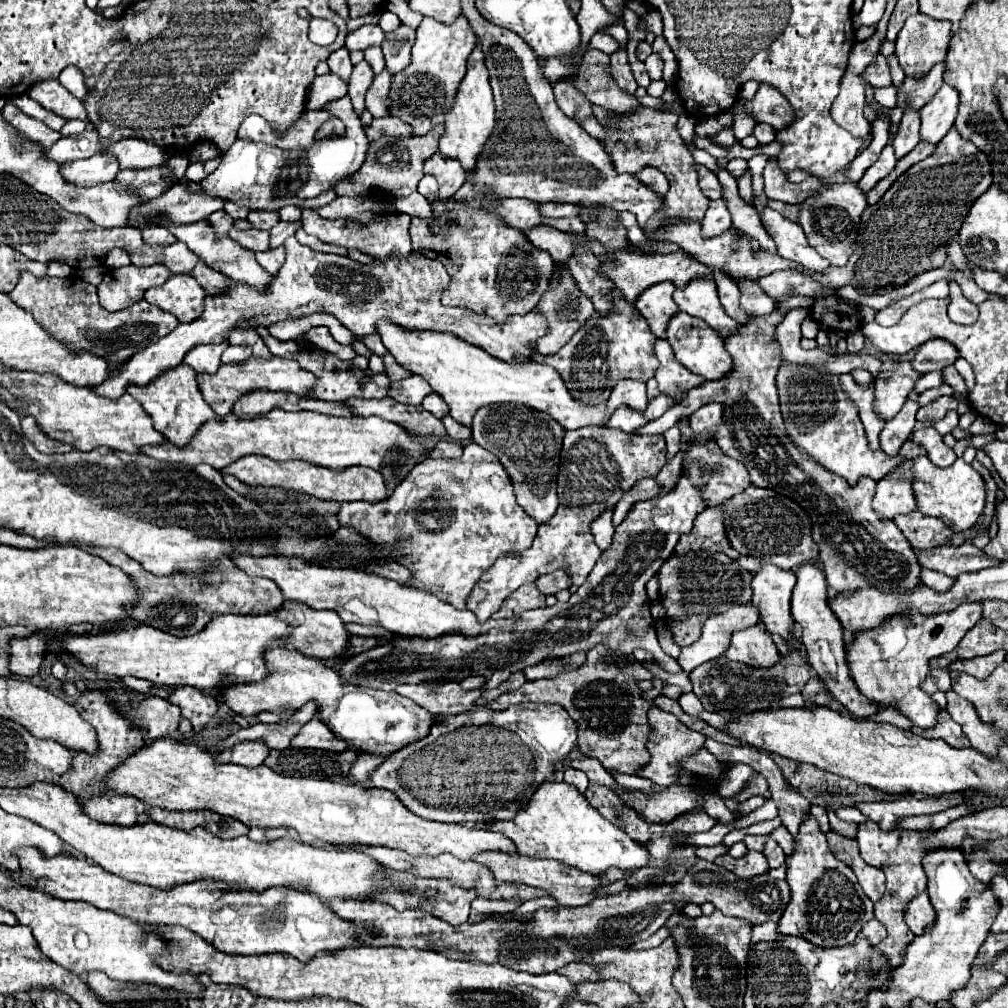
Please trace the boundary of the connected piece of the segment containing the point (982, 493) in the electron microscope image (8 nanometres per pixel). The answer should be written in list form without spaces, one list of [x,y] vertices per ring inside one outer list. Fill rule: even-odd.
[[[926,456],[916,458],[912,486],[914,486],[918,510],[926,512],[926,516],[936,516],[936,518],[948,522],[948,526],[956,528],[956,532],[964,532],[964,530],[972,528],[972,524],[982,516],[982,510],[986,504],[986,484],[984,484],[982,476],[962,458],[958,458],[948,468],[932,466]]]

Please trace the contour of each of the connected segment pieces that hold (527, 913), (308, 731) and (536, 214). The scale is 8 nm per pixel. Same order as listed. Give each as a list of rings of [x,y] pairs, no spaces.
[[[548,898],[548,900],[530,900],[530,902],[520,904],[520,906],[514,910],[514,916],[528,920],[528,918],[532,918],[532,914],[534,914],[538,908],[544,908],[544,906],[554,908],[554,906],[558,906],[558,902],[556,902],[554,898]]]
[[[312,718],[308,724],[304,724],[300,728],[300,732],[292,738],[290,742],[292,748],[318,748],[318,750],[334,750],[334,752],[342,752],[344,740],[336,738],[326,724],[320,724],[320,720]]]
[[[506,198],[500,200],[500,214],[508,224],[520,230],[530,230],[542,226],[544,216],[540,214],[540,204],[526,200],[526,198]]]

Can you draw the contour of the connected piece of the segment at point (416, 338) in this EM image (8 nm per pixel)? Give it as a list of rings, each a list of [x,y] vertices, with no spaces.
[[[388,320],[378,324],[378,334],[388,348],[388,352],[396,358],[398,364],[412,370],[414,374],[422,376],[434,392],[438,392],[450,408],[450,416],[470,426],[472,418],[478,408],[492,406],[492,404],[524,404],[534,410],[546,412],[554,418],[564,430],[574,430],[580,426],[606,426],[606,428],[620,428],[626,434],[634,434],[638,428],[646,426],[648,420],[644,412],[632,410],[628,406],[618,406],[608,416],[608,404],[584,404],[576,400],[570,390],[566,388],[560,374],[548,366],[538,362],[516,362],[508,364],[484,352],[482,348],[468,344],[448,332],[418,332],[418,330],[404,330]]]

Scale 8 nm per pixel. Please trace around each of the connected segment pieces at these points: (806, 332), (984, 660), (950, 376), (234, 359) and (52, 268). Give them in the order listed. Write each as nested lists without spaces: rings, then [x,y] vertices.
[[[808,316],[801,324],[801,334],[805,338],[816,338],[818,331],[818,322],[814,322],[810,316]]]
[[[996,650],[992,654],[986,654],[986,656],[980,656],[980,658],[972,658],[972,660],[956,660],[954,664],[950,664],[950,670],[960,670],[962,668],[970,676],[986,678],[1004,660],[1004,656],[1006,656],[1006,652]]]
[[[948,366],[948,368],[944,368],[942,372],[944,372],[944,380],[946,380],[946,384],[950,384],[956,392],[960,392],[964,398],[968,398],[968,388],[966,388],[962,376],[958,374],[958,370],[956,370],[954,366]]]
[[[228,346],[222,354],[222,364],[238,364],[250,358],[250,348],[246,346]]]
[[[51,262],[48,266],[48,277],[66,278],[72,273],[72,268],[61,262]]]

